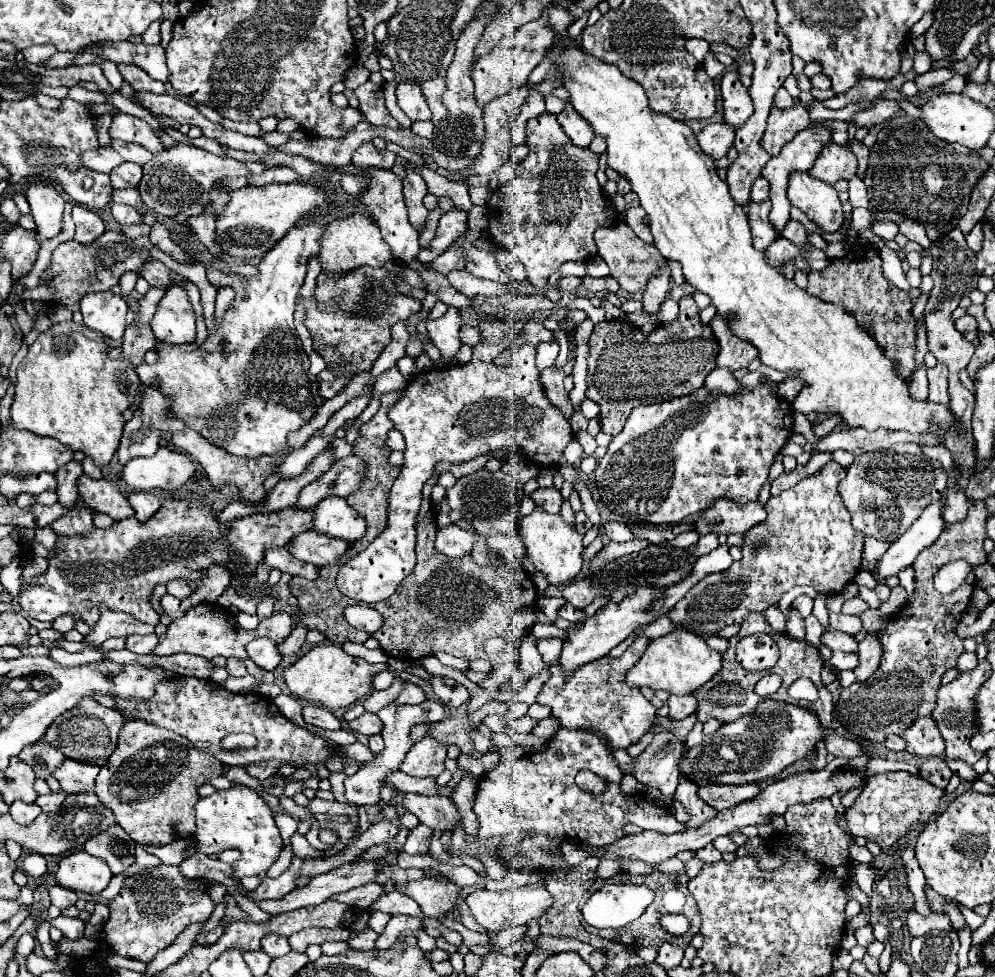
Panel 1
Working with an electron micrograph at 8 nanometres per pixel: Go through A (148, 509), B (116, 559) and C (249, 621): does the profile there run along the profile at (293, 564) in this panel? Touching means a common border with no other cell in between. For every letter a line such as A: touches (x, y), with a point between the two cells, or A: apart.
A: apart
B: touches (270, 549)
C: apart

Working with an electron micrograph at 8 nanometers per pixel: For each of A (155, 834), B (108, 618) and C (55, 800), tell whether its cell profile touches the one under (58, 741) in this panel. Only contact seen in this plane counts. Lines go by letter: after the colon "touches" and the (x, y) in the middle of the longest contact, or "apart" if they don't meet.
A: touches (115, 746)
B: apart
C: apart

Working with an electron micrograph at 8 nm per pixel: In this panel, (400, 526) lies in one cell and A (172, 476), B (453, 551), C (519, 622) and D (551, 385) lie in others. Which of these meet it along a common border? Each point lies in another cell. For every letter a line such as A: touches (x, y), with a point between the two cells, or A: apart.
A: apart
B: apart
C: touches (417, 516)
D: touches (549, 399)

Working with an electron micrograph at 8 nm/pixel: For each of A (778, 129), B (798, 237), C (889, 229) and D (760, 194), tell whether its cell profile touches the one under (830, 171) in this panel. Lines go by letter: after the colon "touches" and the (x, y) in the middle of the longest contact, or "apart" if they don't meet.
A: apart
B: apart
C: apart
D: apart

